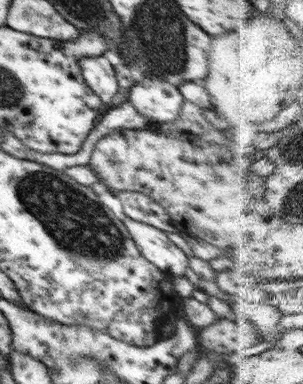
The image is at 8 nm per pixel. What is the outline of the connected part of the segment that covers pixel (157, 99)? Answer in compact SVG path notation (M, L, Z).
M144 77L127 91L127 99L151 122L172 122L179 118L185 97L178 86L159 77Z

